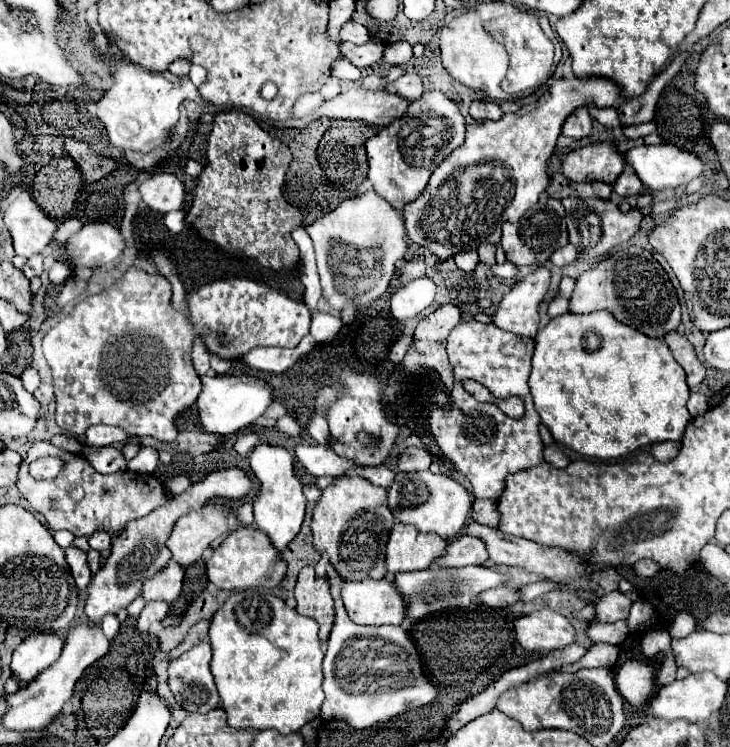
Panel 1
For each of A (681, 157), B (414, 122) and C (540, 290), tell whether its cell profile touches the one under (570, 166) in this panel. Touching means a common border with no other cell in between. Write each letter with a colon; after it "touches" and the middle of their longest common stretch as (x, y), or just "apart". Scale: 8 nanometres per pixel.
A: touches (623, 158)
B: apart
C: apart

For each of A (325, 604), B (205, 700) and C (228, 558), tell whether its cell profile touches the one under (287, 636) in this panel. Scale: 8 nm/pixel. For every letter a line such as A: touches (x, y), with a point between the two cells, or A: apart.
A: touches (314, 620)
B: touches (212, 673)
C: touches (247, 589)

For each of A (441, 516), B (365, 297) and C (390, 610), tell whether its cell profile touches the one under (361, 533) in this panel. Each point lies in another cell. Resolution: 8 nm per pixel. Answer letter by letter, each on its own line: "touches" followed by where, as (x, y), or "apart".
A: touches (389, 508)
B: apart
C: touches (365, 578)

